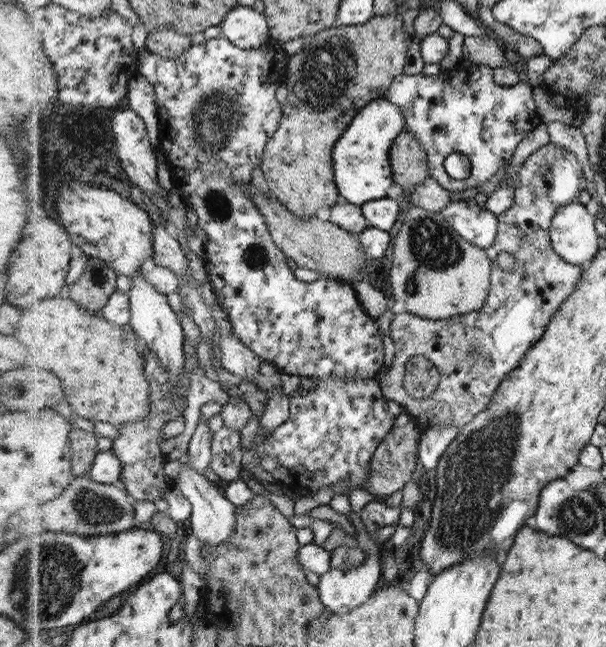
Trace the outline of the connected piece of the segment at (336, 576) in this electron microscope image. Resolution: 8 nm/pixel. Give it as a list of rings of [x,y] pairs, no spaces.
[[[368,558],[354,568],[330,568],[317,585],[321,603],[332,614],[347,614],[364,604],[383,583],[383,559]]]

